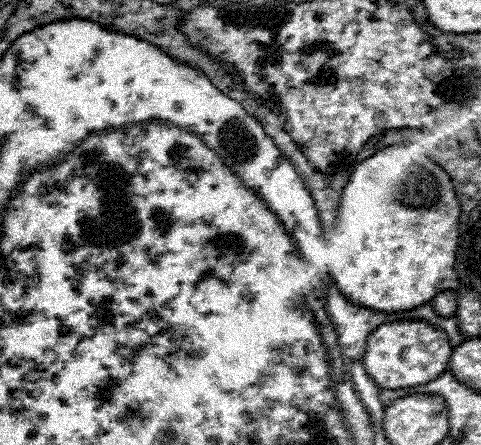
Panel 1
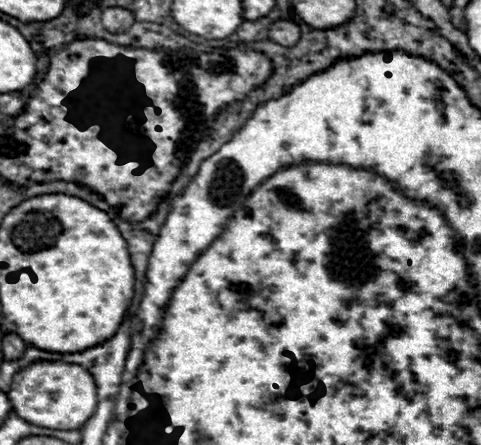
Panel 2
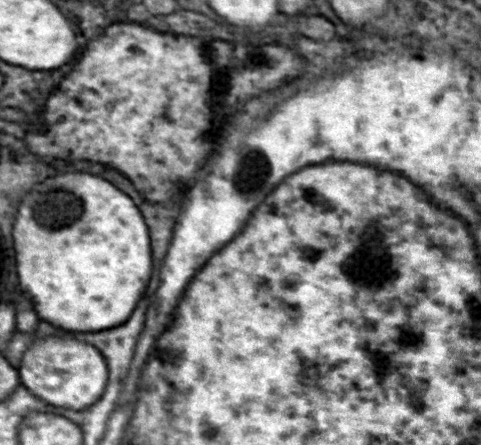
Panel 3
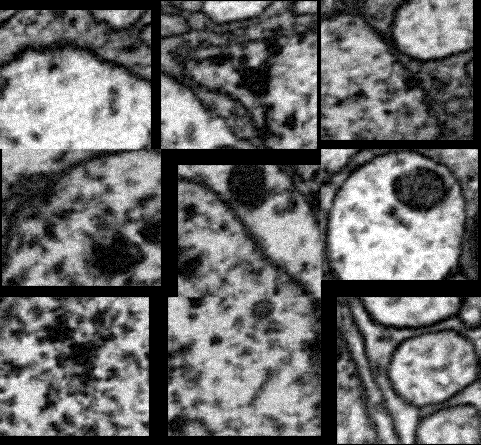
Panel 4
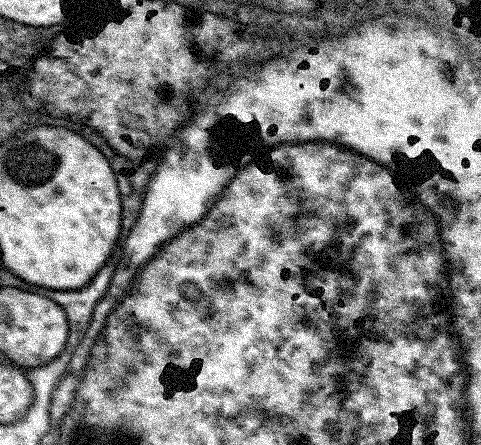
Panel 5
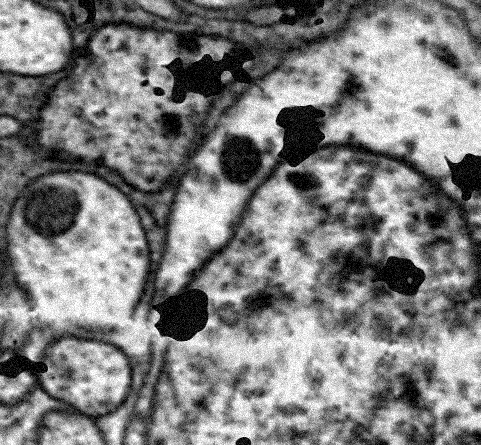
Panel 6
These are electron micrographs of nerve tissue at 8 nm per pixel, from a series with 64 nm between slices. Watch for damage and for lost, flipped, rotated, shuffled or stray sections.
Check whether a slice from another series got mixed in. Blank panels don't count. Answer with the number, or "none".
none

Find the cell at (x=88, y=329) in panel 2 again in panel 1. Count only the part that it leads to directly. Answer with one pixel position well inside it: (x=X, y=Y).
(x=389, y=236)

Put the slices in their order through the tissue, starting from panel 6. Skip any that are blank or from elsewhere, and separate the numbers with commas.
6, 5, 4, 3, 2, 1

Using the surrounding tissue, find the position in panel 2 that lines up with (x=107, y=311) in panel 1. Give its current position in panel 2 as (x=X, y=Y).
(x=365, y=351)

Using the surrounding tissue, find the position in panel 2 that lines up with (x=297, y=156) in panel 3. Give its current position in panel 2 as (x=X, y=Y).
(x=269, y=158)

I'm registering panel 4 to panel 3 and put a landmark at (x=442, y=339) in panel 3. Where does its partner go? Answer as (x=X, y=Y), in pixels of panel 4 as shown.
(x=26, y=330)

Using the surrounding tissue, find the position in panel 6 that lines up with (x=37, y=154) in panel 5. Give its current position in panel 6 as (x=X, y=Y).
(x=56, y=202)

